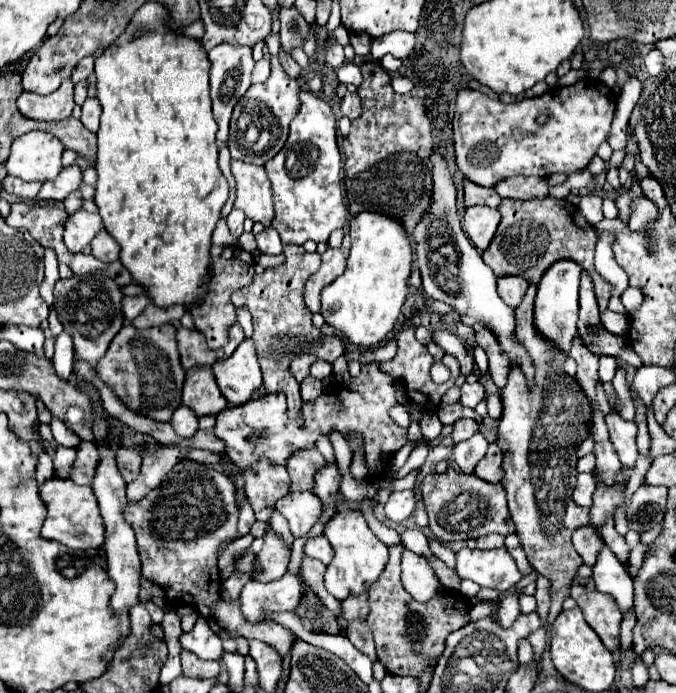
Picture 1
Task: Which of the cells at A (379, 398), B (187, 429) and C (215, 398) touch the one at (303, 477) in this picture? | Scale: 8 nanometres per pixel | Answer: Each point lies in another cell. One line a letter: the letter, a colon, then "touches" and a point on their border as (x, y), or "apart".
A: touches (297, 452)
B: apart
C: apart

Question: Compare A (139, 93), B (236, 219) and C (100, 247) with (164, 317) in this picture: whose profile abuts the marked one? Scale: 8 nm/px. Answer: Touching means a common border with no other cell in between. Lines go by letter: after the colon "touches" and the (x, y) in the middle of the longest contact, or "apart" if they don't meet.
A: touches (168, 307)
B: apart
C: apart

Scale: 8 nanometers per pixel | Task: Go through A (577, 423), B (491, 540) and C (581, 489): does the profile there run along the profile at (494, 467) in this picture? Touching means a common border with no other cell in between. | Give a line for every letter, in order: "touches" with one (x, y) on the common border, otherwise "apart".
A: touches (503, 460)
B: apart
C: apart

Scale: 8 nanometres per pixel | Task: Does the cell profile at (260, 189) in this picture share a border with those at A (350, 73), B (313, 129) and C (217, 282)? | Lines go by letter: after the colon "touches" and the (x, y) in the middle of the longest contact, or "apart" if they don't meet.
A: apart
B: touches (272, 194)
C: apart

